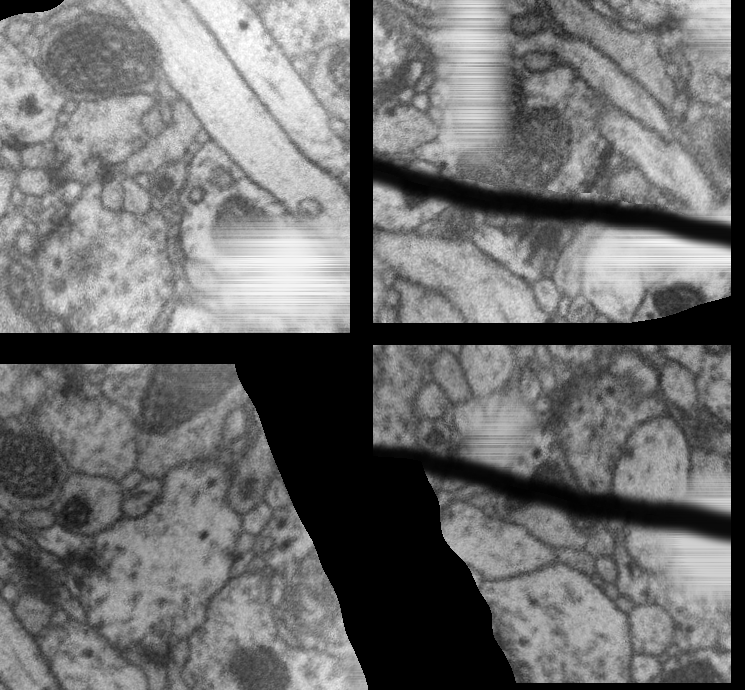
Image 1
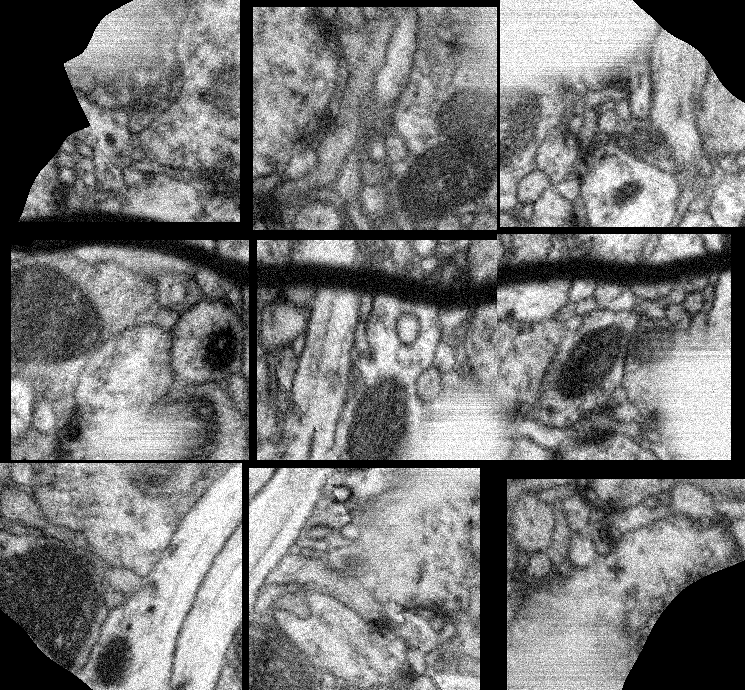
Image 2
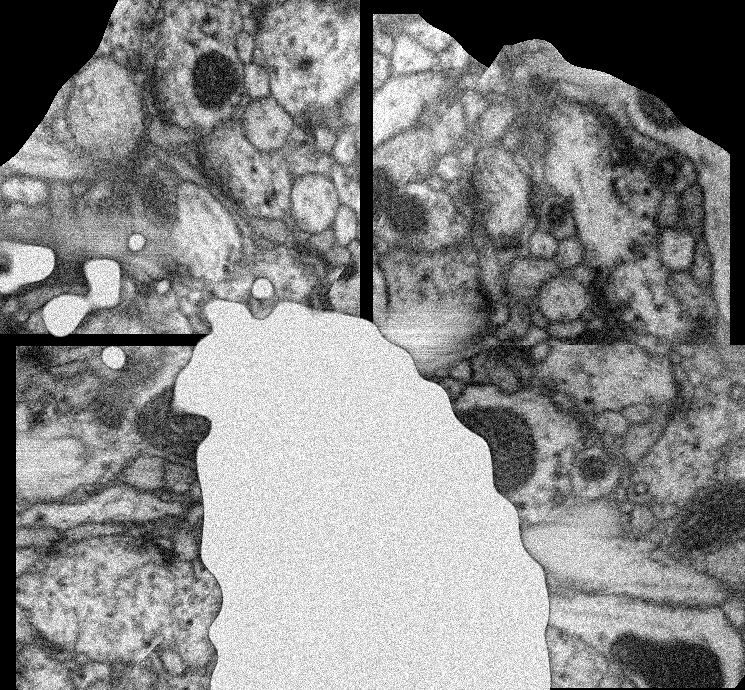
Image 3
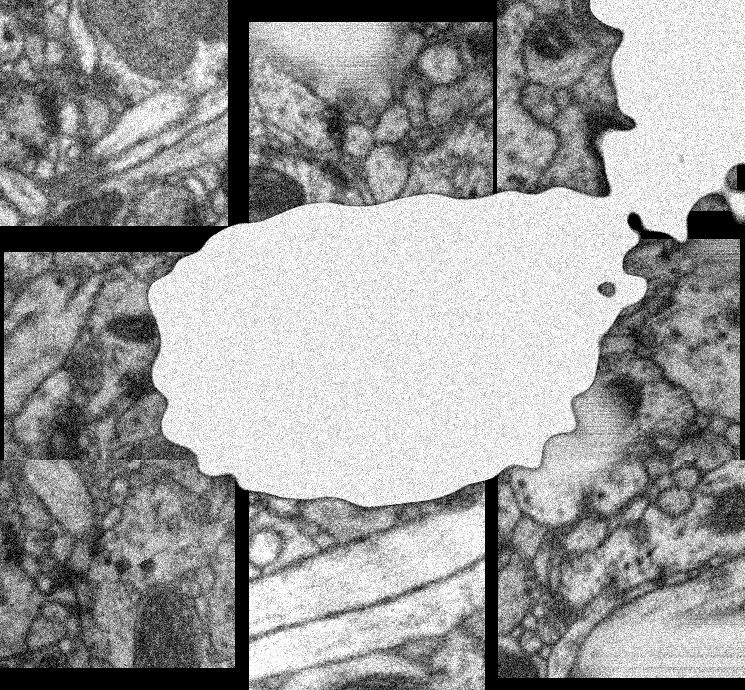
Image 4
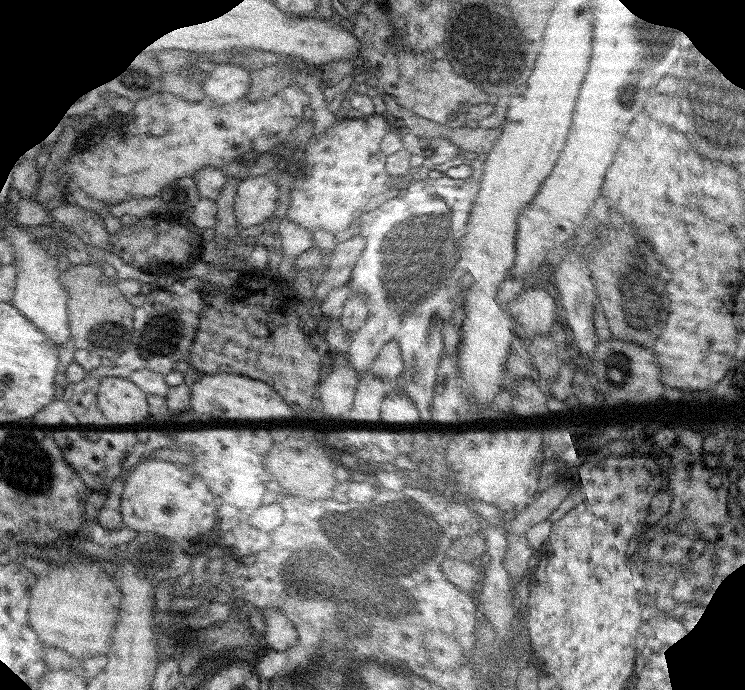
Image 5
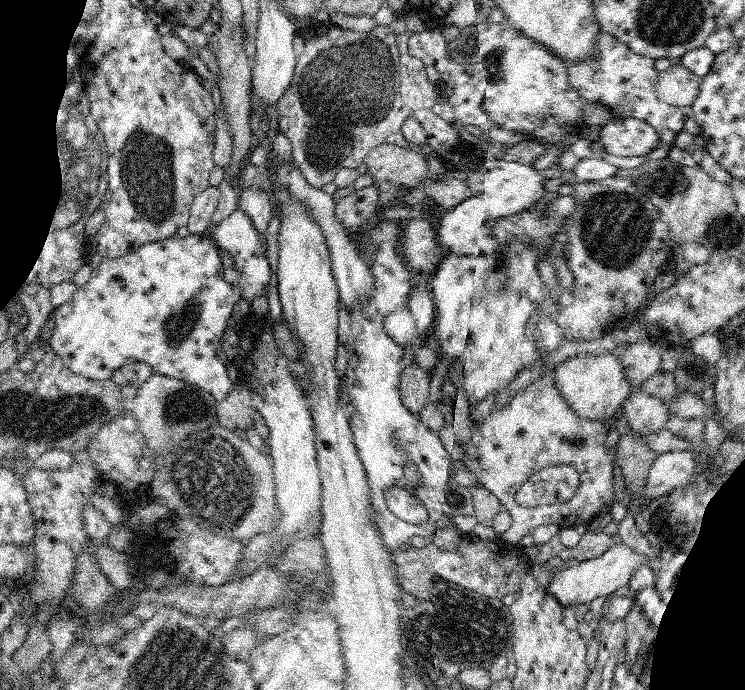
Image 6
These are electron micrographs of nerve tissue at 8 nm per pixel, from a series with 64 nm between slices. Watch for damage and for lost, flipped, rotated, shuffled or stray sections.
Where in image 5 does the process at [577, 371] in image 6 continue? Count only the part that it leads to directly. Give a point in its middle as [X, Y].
[257, 195]

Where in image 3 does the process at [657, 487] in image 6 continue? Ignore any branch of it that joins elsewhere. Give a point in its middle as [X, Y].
[676, 250]

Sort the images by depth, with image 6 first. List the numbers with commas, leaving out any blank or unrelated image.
6, 4, 1, 2, 5, 3

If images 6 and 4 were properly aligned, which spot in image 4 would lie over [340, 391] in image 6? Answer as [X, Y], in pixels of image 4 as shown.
[702, 575]

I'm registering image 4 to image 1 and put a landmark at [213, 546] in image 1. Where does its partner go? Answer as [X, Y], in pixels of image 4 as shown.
[732, 396]

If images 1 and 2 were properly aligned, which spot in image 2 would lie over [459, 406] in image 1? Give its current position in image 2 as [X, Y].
[574, 526]

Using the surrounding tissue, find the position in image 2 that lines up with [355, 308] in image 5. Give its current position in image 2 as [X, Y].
[431, 385]

